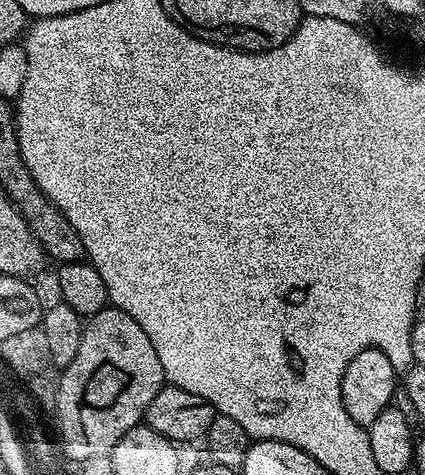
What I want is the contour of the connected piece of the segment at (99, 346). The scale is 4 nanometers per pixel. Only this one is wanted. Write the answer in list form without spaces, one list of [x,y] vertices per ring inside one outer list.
[[[105,307],[89,321],[92,322],[87,322],[82,335],[82,343],[78,343],[79,354],[74,355],[74,363],[72,363],[70,372],[64,376],[64,389],[61,390],[62,396],[58,399],[58,409],[55,411],[54,420],[58,427],[64,428],[63,446],[65,451],[73,453],[73,455],[103,457],[111,454],[112,448],[116,446],[118,439],[122,439],[122,435],[126,435],[126,431],[130,431],[135,425],[143,422],[144,412],[150,407],[150,399],[154,399],[154,395],[158,395],[158,391],[164,388],[166,378],[162,371],[162,363],[158,363],[158,354],[154,352],[154,343],[150,343],[146,331],[142,331],[142,327],[138,327],[138,323],[134,323],[134,319],[130,319],[130,315],[126,315],[126,311],[115,307]]]

